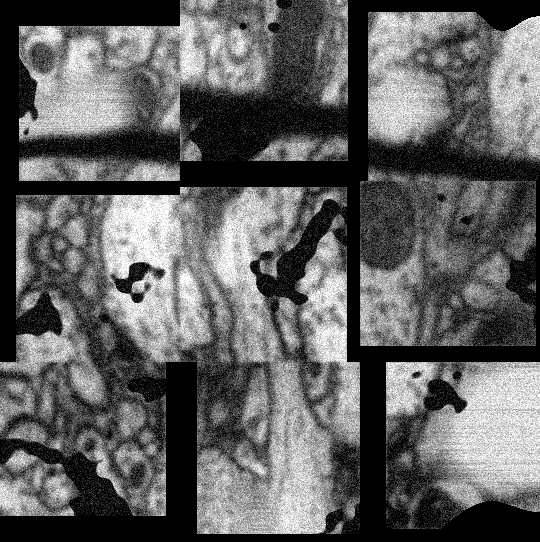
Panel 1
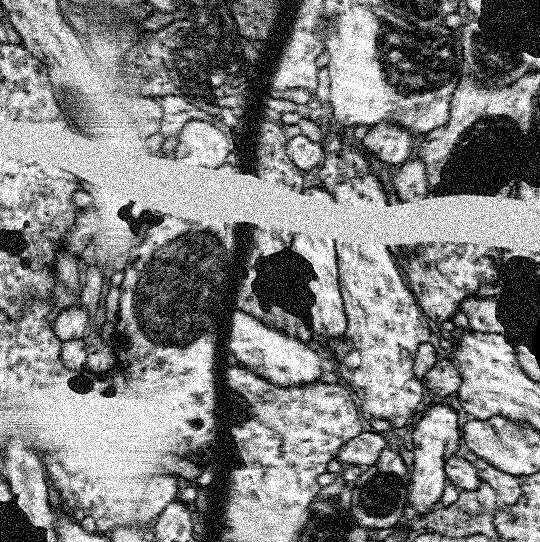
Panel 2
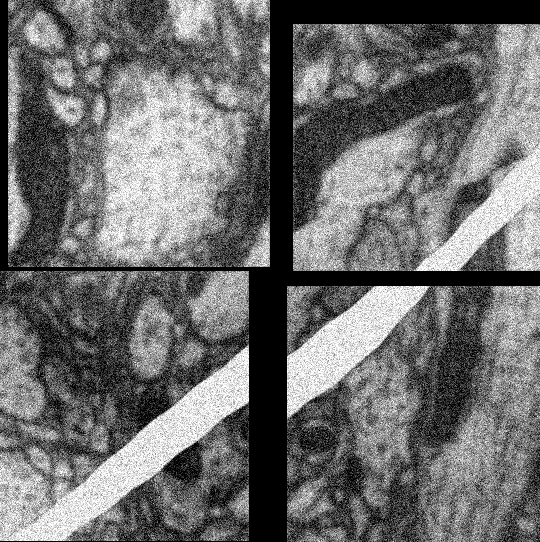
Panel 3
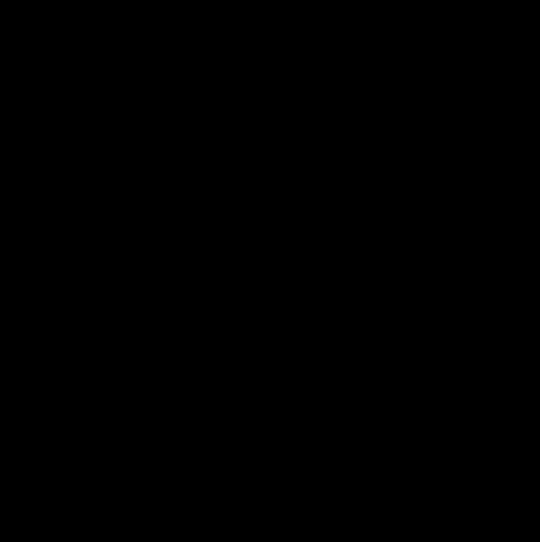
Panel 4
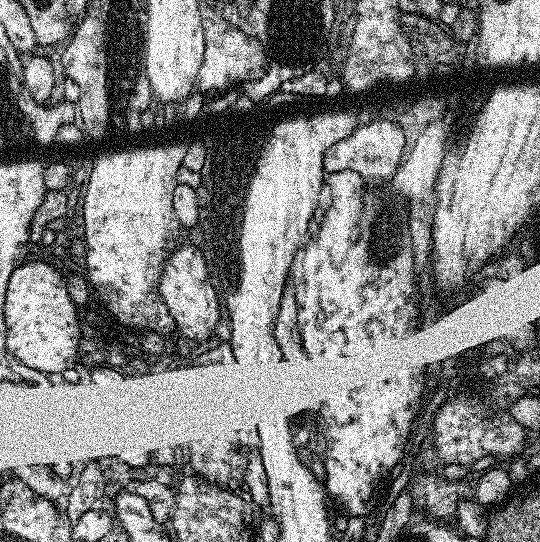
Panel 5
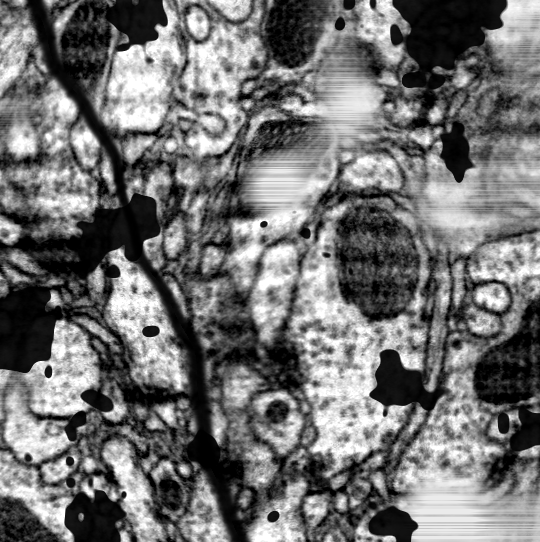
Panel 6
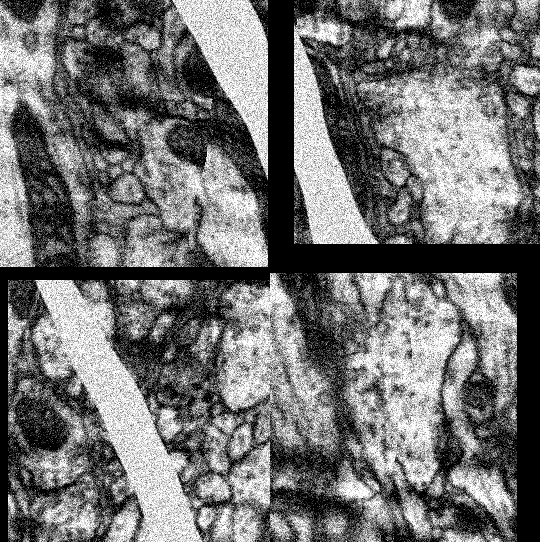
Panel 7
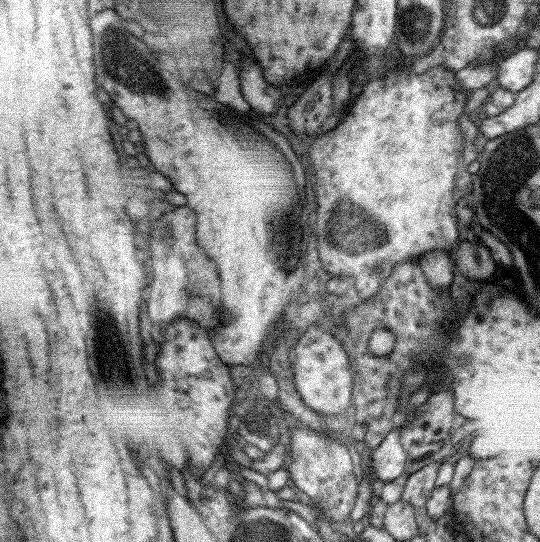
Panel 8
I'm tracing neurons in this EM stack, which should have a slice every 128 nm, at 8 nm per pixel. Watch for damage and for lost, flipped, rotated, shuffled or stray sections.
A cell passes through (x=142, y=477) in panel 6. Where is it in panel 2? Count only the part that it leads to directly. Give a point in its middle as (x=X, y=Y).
(x=436, y=435)

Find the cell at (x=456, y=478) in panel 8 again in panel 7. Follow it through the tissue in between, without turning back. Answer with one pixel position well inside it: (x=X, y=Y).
(x=241, y=443)

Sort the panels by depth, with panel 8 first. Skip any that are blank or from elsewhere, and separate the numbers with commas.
8, 3, 7, 5, 1, 6, 2

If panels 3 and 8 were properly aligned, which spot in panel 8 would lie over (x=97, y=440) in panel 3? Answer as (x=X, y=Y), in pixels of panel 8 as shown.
(x=401, y=455)

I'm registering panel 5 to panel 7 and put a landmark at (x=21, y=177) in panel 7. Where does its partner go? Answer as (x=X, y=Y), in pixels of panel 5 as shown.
(x=499, y=97)

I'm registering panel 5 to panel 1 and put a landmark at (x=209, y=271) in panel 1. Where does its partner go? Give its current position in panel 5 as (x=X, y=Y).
(x=219, y=247)

